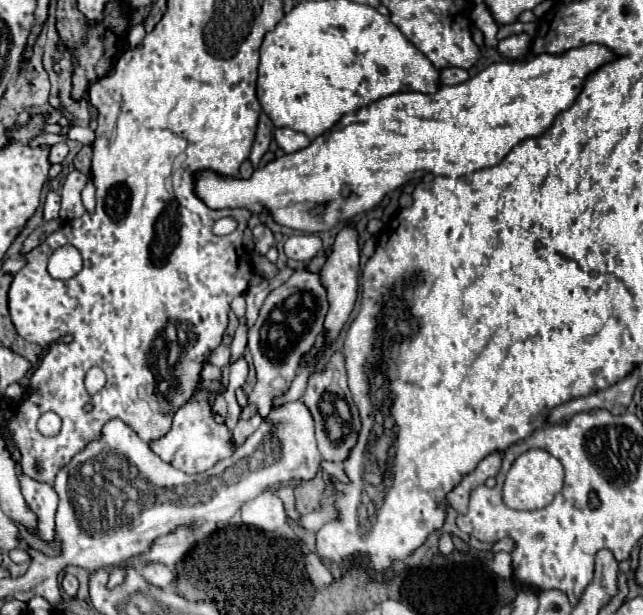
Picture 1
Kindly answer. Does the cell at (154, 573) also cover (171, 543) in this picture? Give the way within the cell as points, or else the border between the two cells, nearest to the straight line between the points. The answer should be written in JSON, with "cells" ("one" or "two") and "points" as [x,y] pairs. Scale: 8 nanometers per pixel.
{"cells":"two","points":[[138,568],[141,565],[151,563],[160,563],[161,565],[165,565],[165,567],[174,568]]}

